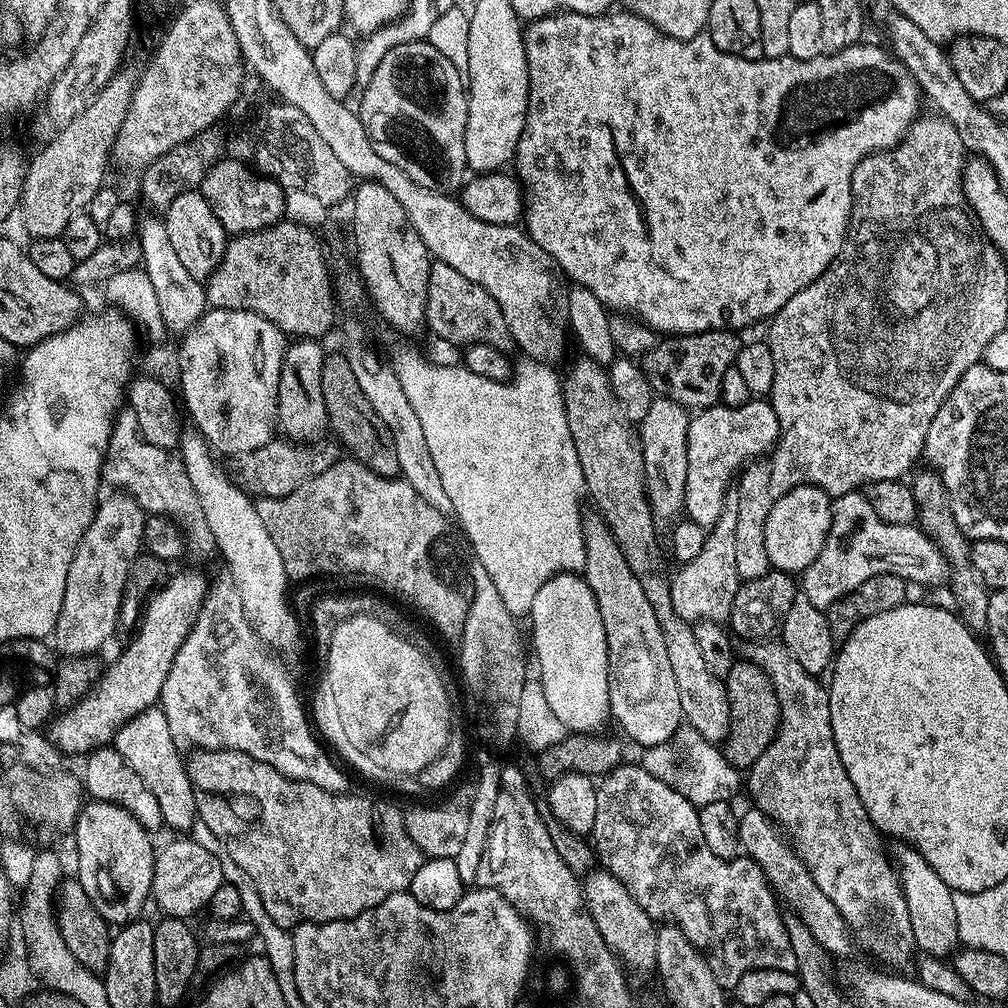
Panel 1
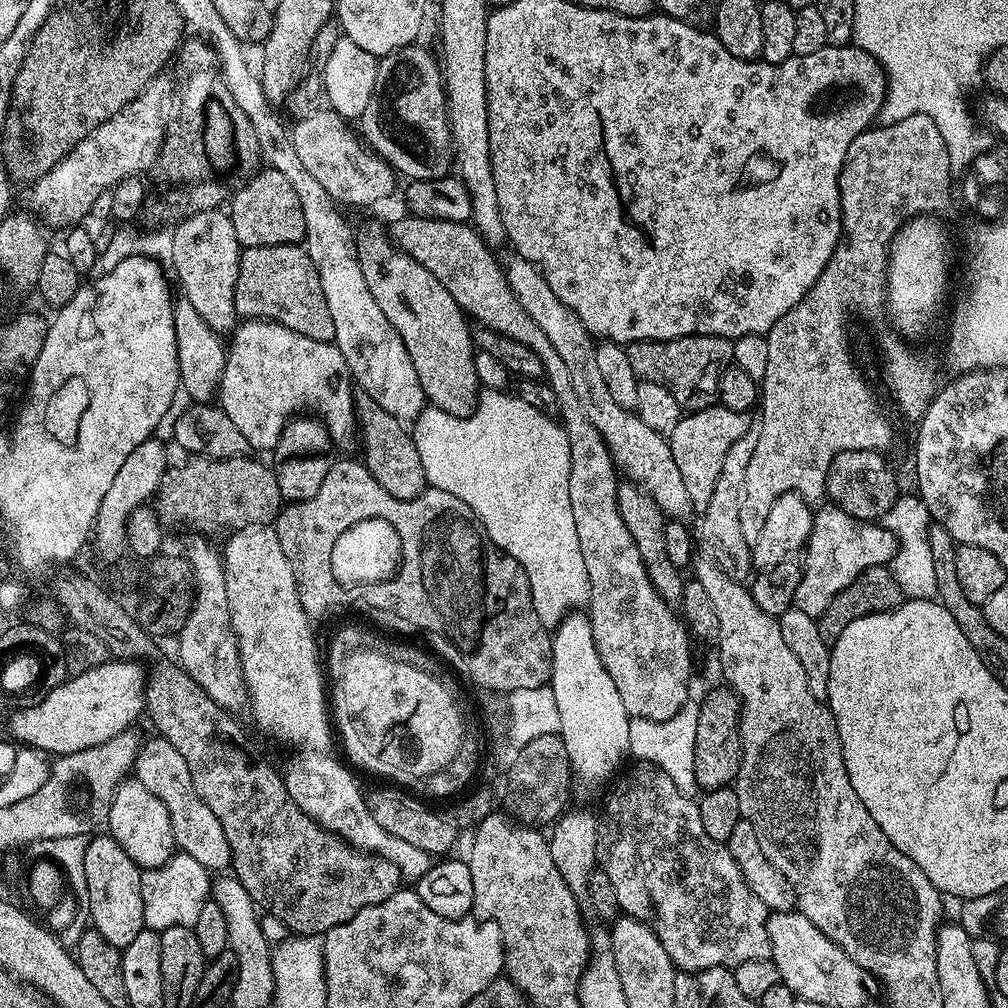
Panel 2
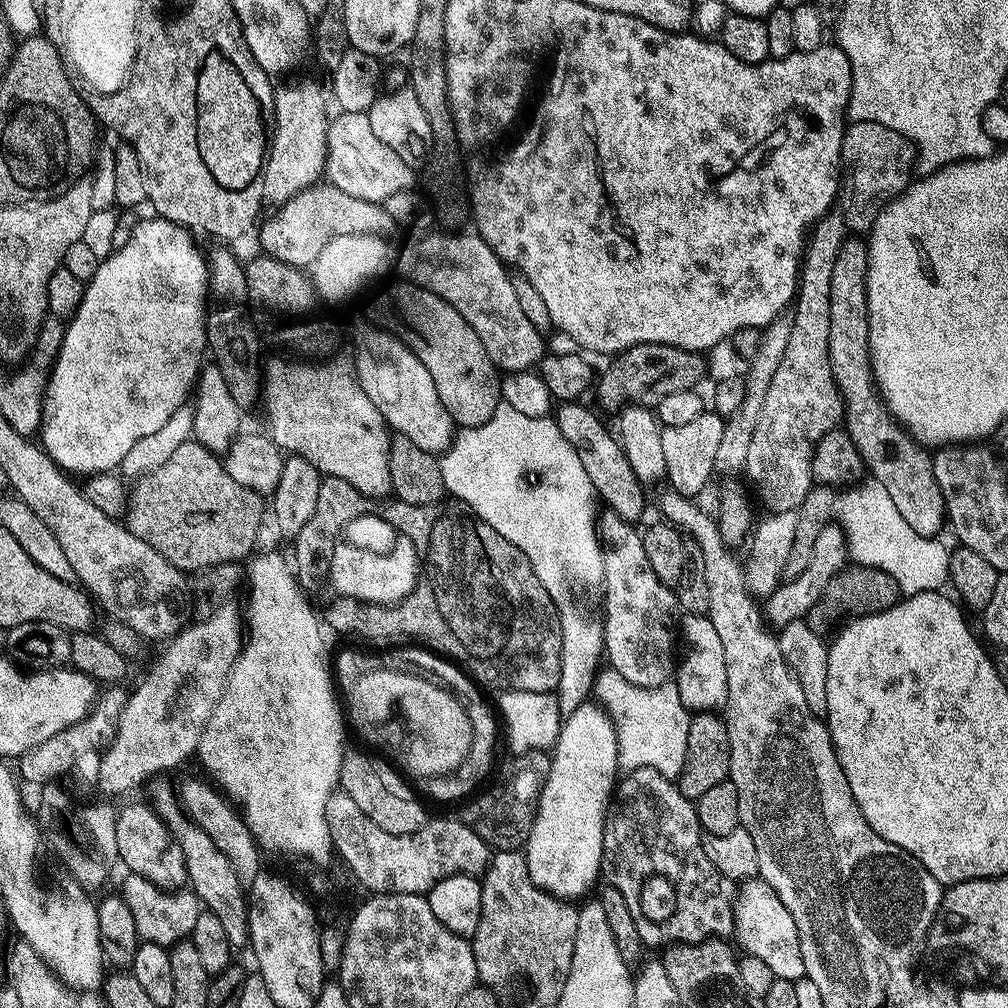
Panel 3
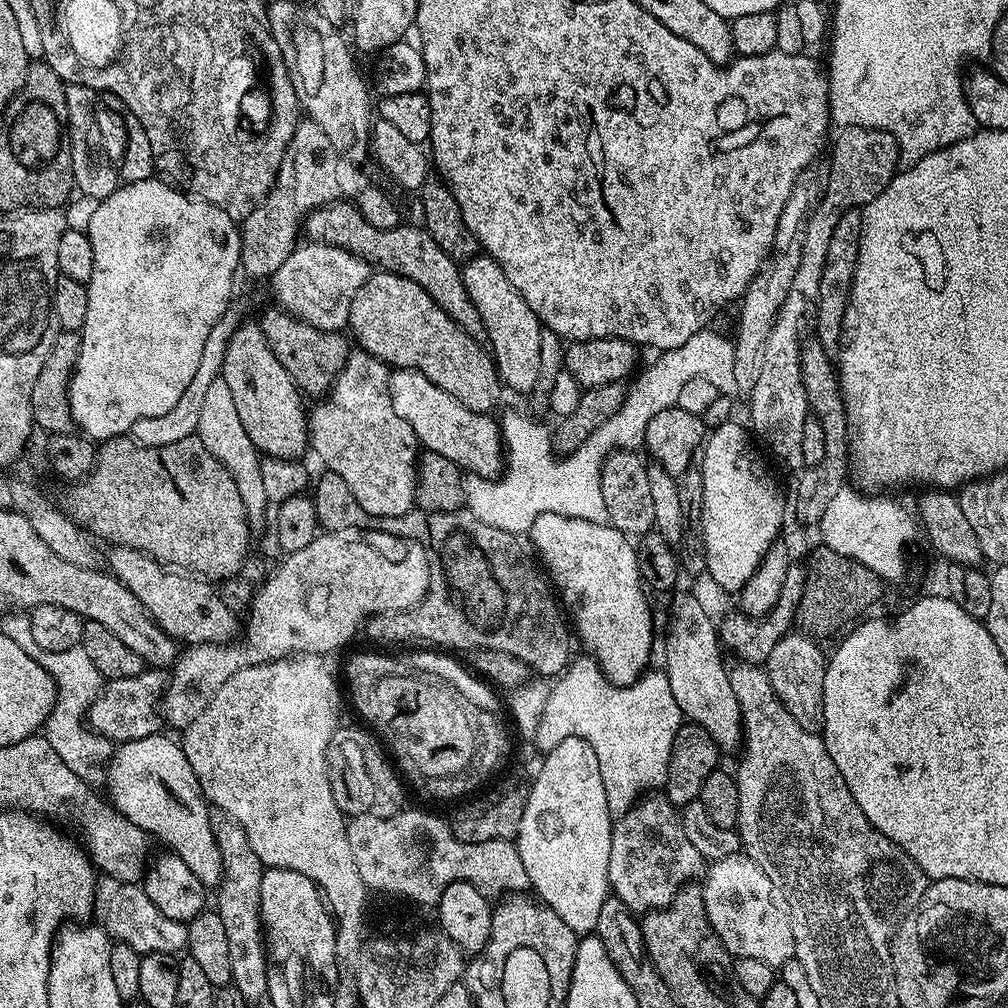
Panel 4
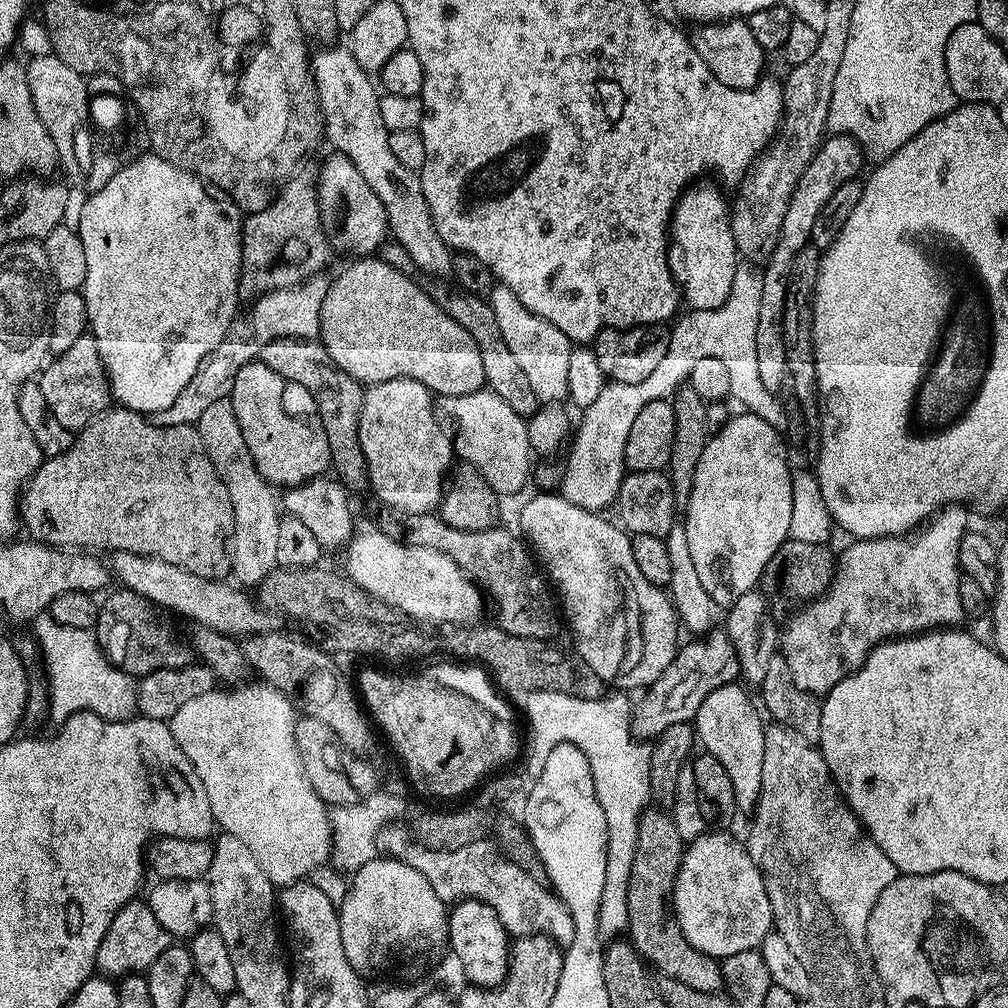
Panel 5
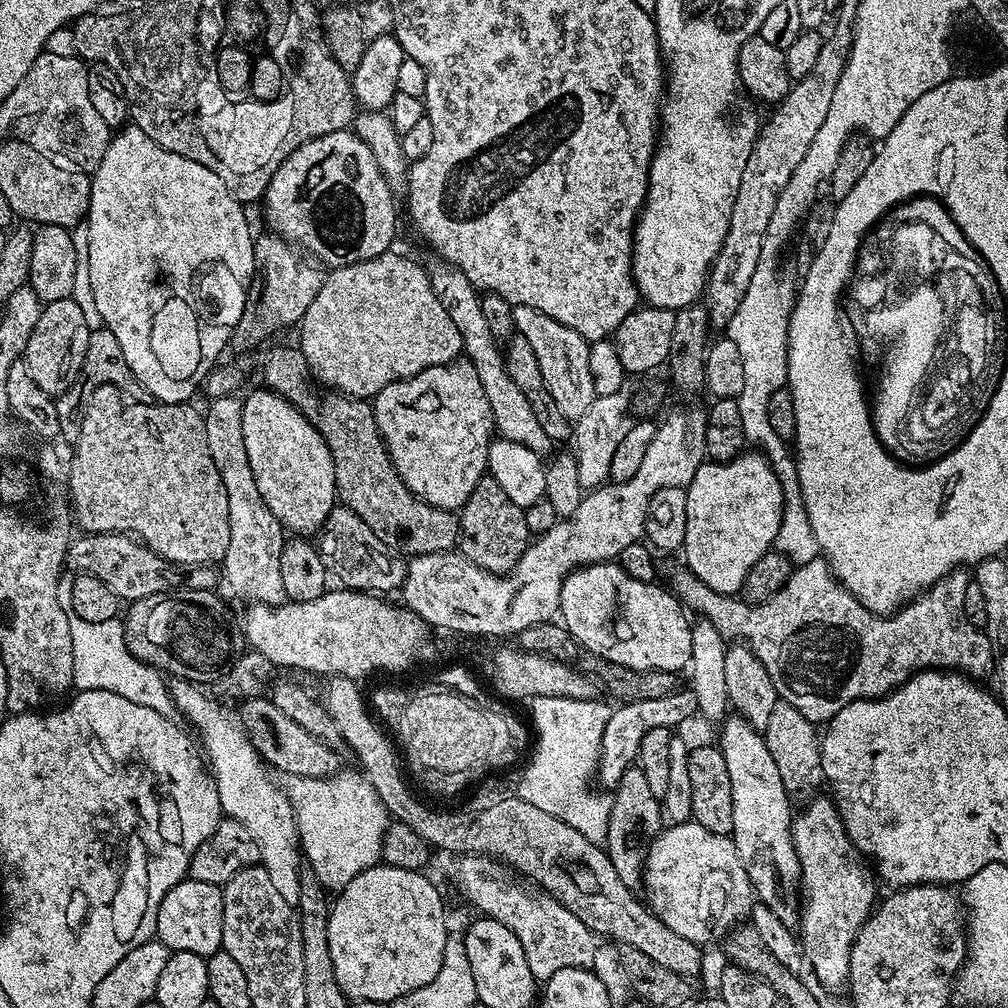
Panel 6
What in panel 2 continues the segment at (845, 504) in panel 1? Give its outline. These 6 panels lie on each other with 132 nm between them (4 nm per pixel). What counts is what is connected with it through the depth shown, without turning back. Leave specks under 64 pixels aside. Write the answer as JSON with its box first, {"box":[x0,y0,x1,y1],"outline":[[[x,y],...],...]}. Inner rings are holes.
{"box":[794,507,897,617],"outline":[[[827,507],[813,515],[812,533],[802,559],[804,577],[794,594],[794,607],[814,617],[820,616],[830,606],[834,594],[846,590],[858,574],[887,565],[897,551],[897,536],[891,529],[854,518],[838,507]]]}

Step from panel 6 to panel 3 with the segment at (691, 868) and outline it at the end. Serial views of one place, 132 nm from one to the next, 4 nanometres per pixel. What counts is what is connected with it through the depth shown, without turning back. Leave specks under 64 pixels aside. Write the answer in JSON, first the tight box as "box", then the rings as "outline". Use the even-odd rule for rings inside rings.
{"box":[734,878,804,981],"outline":[[[753,878],[739,885],[734,905],[736,930],[734,940],[744,947],[749,956],[762,958],[778,980],[797,981],[804,976],[802,950],[798,942],[798,926],[794,926],[794,918],[790,918],[790,910],[782,906],[782,898],[774,894],[772,887],[765,880]]]}

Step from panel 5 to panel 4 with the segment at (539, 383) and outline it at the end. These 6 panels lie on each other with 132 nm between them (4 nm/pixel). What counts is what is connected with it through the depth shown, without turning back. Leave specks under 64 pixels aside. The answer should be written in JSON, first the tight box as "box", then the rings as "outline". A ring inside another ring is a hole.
{"box":[462,254,540,393],"outline":[[[487,254],[476,255],[463,265],[462,273],[466,294],[470,294],[470,302],[474,302],[474,306],[478,306],[478,314],[482,314],[486,344],[496,361],[496,373],[500,375],[503,387],[530,393],[539,370],[540,320],[534,310],[526,306],[522,294],[514,290],[510,278],[506,278],[502,266],[498,266],[494,258]]]}

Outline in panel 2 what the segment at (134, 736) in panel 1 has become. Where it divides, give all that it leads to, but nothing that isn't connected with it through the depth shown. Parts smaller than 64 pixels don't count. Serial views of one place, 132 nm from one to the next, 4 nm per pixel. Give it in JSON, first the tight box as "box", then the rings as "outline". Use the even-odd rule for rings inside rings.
{"box":[134,738,232,870],"outline":[[[163,738],[148,740],[139,745],[134,765],[134,779],[154,798],[162,798],[162,806],[166,806],[170,814],[170,826],[174,826],[174,842],[179,851],[190,854],[197,862],[202,862],[210,870],[224,870],[231,865],[232,851],[230,842],[226,842],[226,834],[222,831],[222,822],[214,818],[210,806],[194,790],[194,782],[190,778],[190,766],[186,766],[182,754],[170,746]]]}

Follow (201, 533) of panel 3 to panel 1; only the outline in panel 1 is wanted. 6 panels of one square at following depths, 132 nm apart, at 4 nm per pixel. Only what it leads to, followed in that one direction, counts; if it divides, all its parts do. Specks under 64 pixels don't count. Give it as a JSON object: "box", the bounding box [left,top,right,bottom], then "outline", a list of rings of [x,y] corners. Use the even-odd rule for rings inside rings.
{"box":[234,438,342,498],"outline":[[[273,438],[268,440],[258,450],[246,452],[239,457],[234,472],[235,483],[238,484],[249,496],[253,498],[282,498],[286,494],[294,494],[298,486],[308,483],[318,474],[330,470],[342,458],[342,448],[339,443],[324,444],[316,442],[309,446],[304,442],[289,443],[284,438]]]}

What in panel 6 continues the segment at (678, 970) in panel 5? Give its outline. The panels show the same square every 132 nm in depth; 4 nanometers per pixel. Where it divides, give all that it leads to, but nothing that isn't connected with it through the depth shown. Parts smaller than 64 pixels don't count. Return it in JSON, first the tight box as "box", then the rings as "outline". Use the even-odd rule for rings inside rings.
{"box":[606,766,662,890],"outline":[[[639,766],[625,768],[622,783],[617,787],[618,792],[614,794],[610,810],[606,851],[614,870],[618,870],[618,878],[622,878],[627,888],[636,890],[641,887],[644,878],[644,859],[648,857],[648,846],[662,831],[660,801],[654,798],[646,783],[646,774],[642,774]]]}

